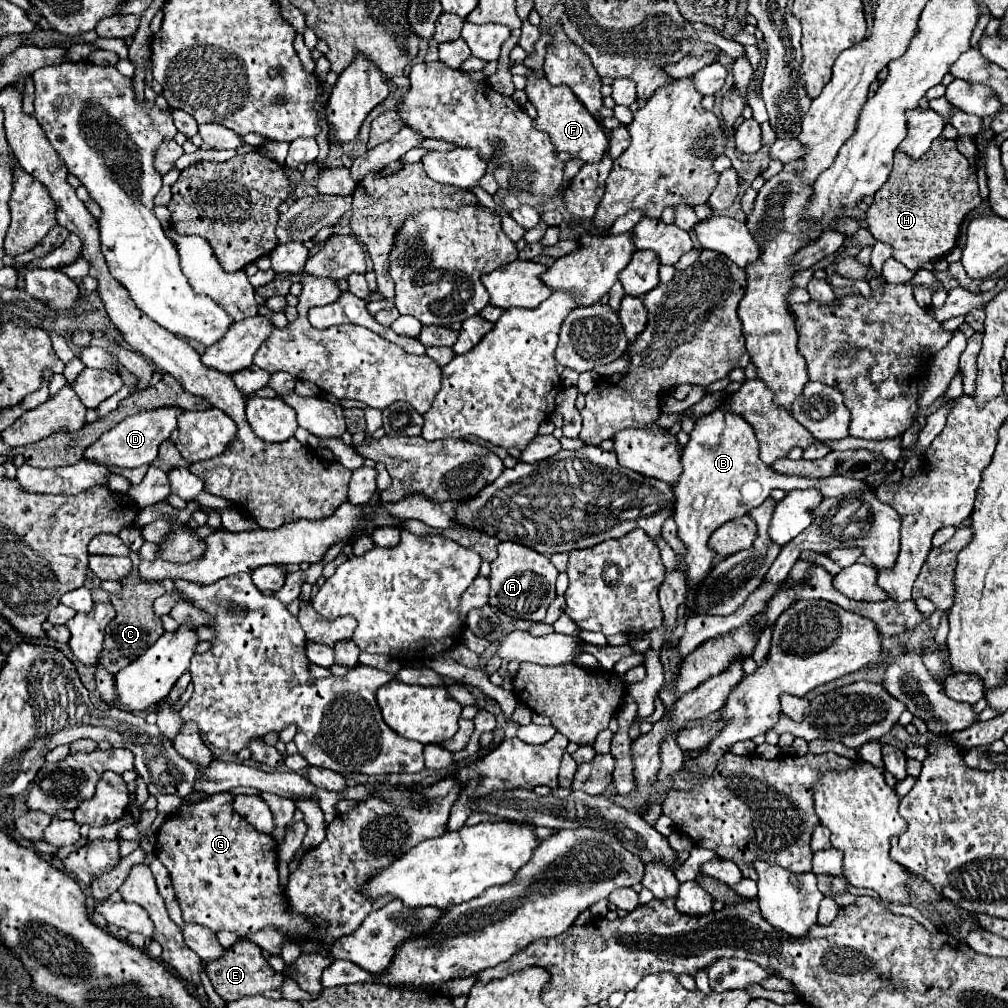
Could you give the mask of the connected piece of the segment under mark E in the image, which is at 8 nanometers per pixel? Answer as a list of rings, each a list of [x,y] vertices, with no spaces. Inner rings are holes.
[[[237,942],[233,944],[229,950],[225,950],[225,954],[217,960],[205,962],[205,972],[215,988],[215,992],[225,1000],[239,1000],[243,996],[265,996],[265,998],[273,998],[279,1000],[281,998],[281,982],[283,976],[277,974],[267,960],[263,960],[261,956],[261,948],[253,942]]]

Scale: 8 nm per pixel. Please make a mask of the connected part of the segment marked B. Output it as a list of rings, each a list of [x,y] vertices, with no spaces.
[[[723,408],[713,410],[711,414],[699,418],[695,422],[693,432],[689,434],[689,442],[683,448],[681,456],[683,472],[673,486],[675,492],[675,510],[673,518],[677,522],[677,536],[685,544],[687,552],[683,556],[685,576],[687,576],[687,594],[685,604],[691,610],[697,600],[699,586],[713,570],[715,552],[709,548],[711,534],[733,518],[741,518],[749,514],[755,506],[763,504],[773,488],[793,490],[793,488],[809,488],[817,486],[827,496],[841,496],[847,492],[867,492],[873,488],[857,478],[849,476],[829,476],[819,480],[799,478],[799,476],[783,476],[773,472],[759,460],[759,446],[753,434],[753,428],[737,414],[731,414]]]

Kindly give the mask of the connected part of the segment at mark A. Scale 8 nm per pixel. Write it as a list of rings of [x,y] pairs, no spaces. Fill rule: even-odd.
[[[501,542],[497,548],[499,556],[491,562],[491,598],[489,604],[499,608],[503,614],[519,620],[541,622],[547,614],[549,604],[555,600],[555,578],[557,568],[549,562],[549,556],[543,556],[535,550],[529,550],[521,544]]]

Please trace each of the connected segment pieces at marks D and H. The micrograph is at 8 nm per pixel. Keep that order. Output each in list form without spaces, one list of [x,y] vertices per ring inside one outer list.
[[[163,406],[157,410],[143,410],[135,416],[125,418],[111,430],[107,430],[97,442],[93,442],[85,450],[85,458],[99,464],[115,464],[121,468],[137,468],[141,464],[151,464],[157,458],[157,448],[163,440],[169,438],[173,430],[177,430],[177,416],[183,414],[177,406]]]
[[[941,136],[917,162],[899,160],[899,152],[895,152],[889,182],[875,194],[867,210],[867,224],[877,240],[893,246],[895,260],[909,270],[921,270],[925,262],[937,260],[955,248],[963,218],[979,204],[977,174],[971,172],[969,160],[957,150],[957,142]]]

